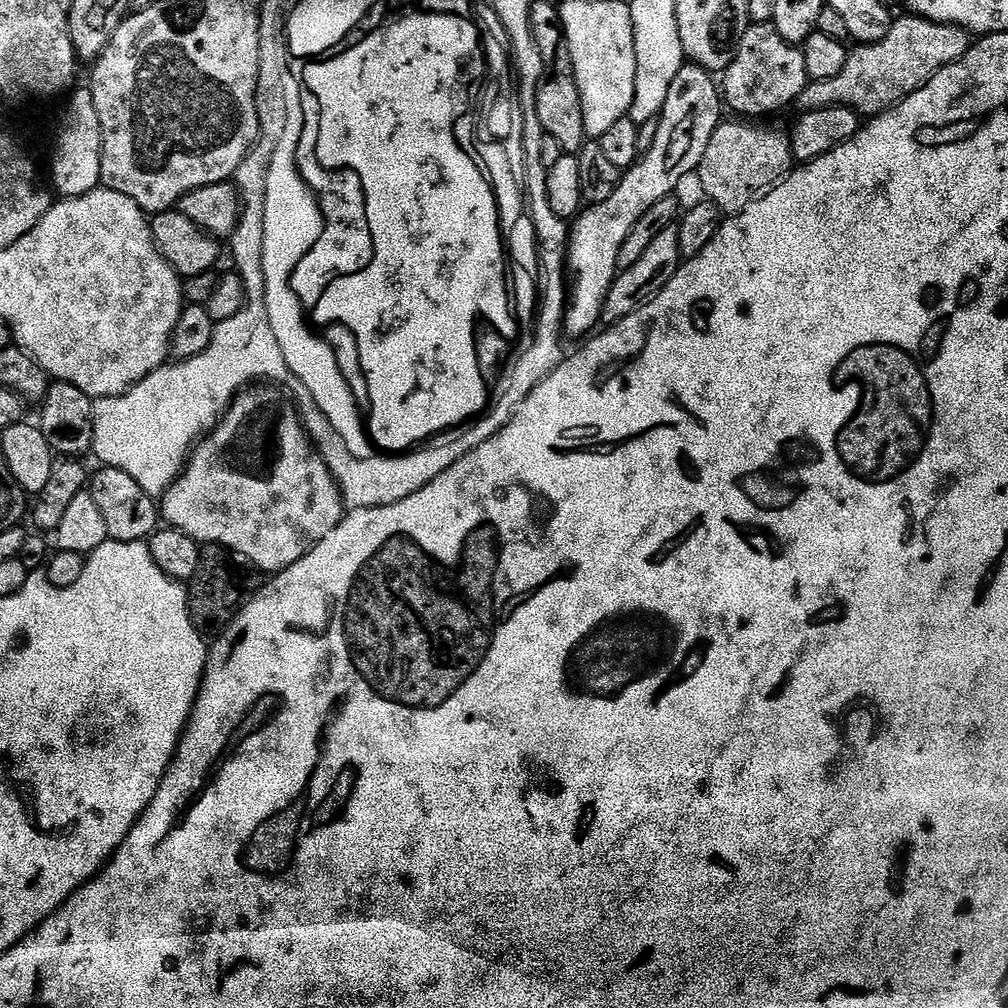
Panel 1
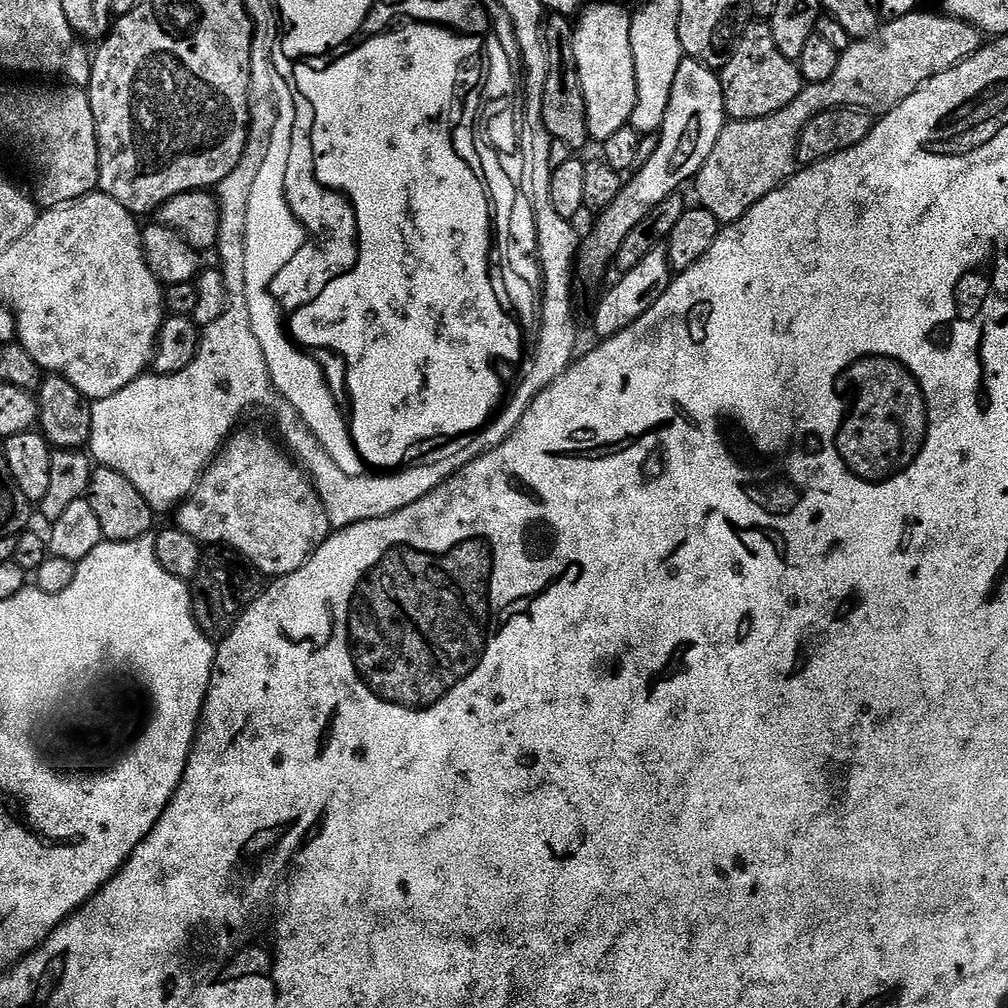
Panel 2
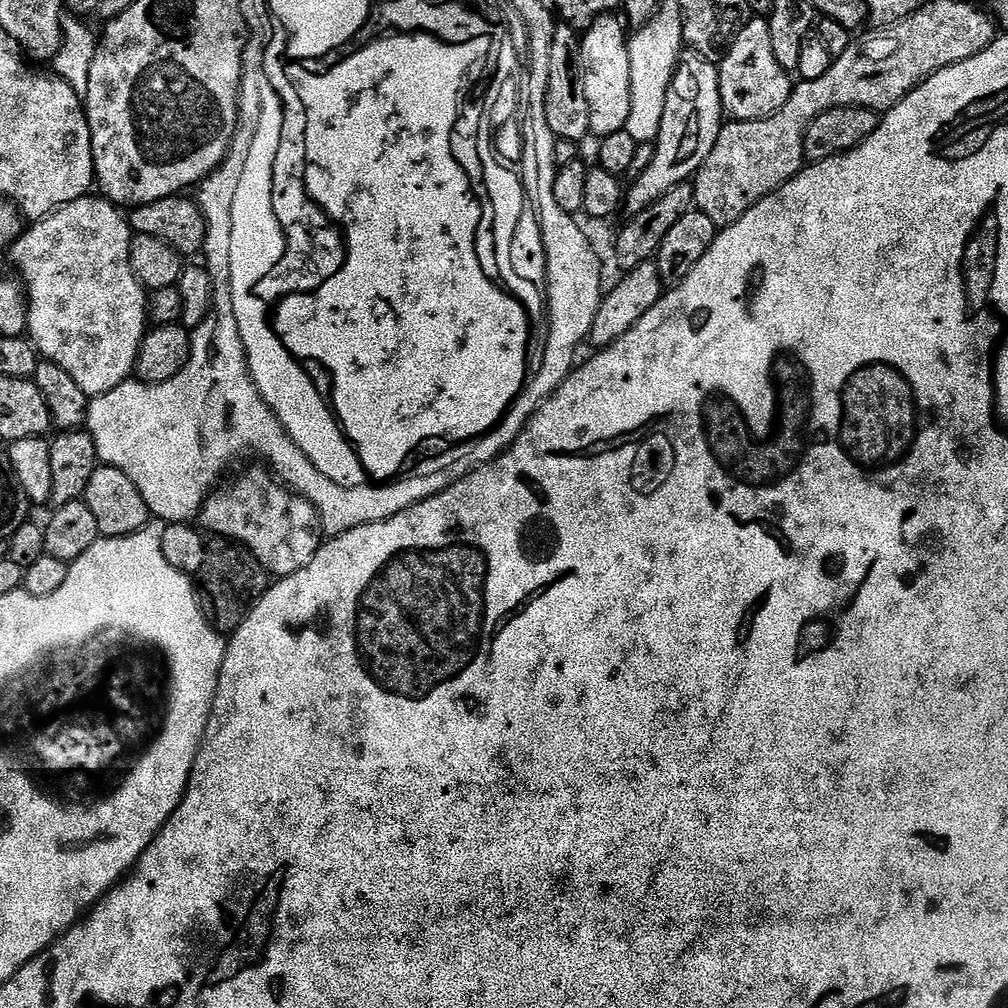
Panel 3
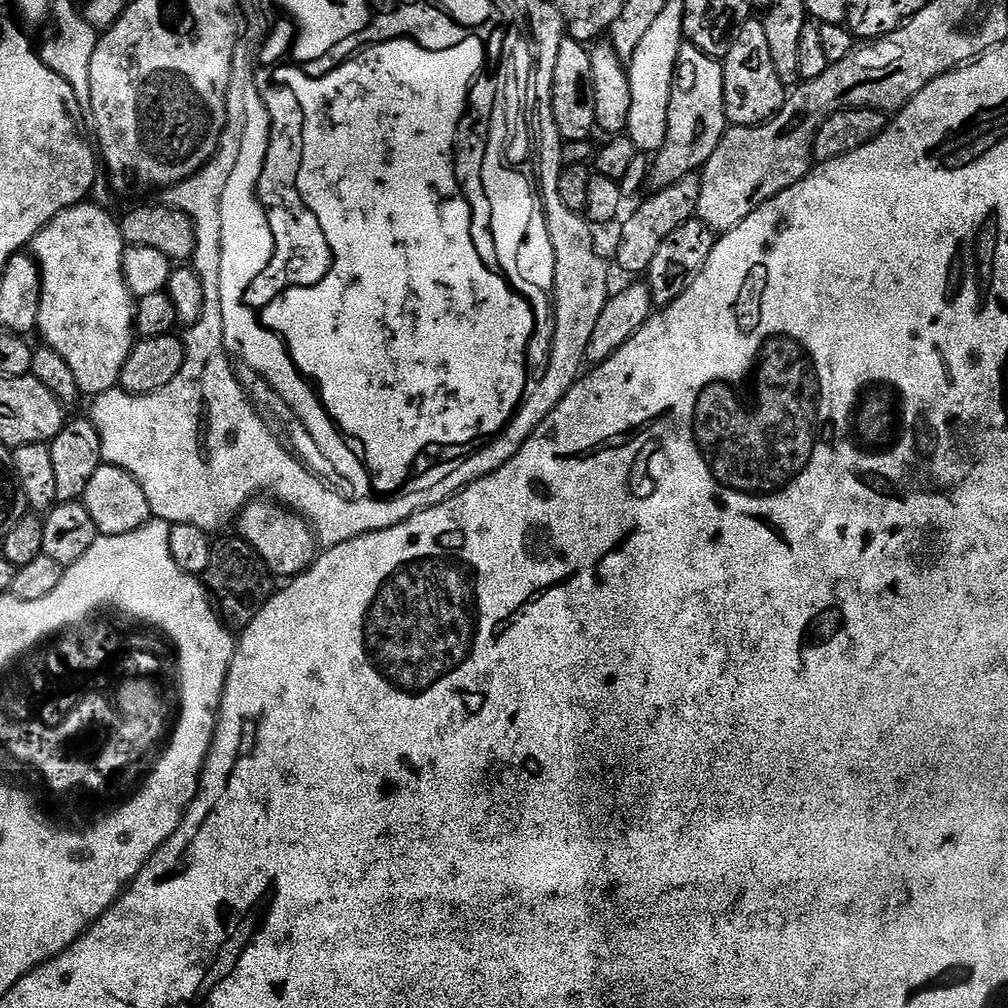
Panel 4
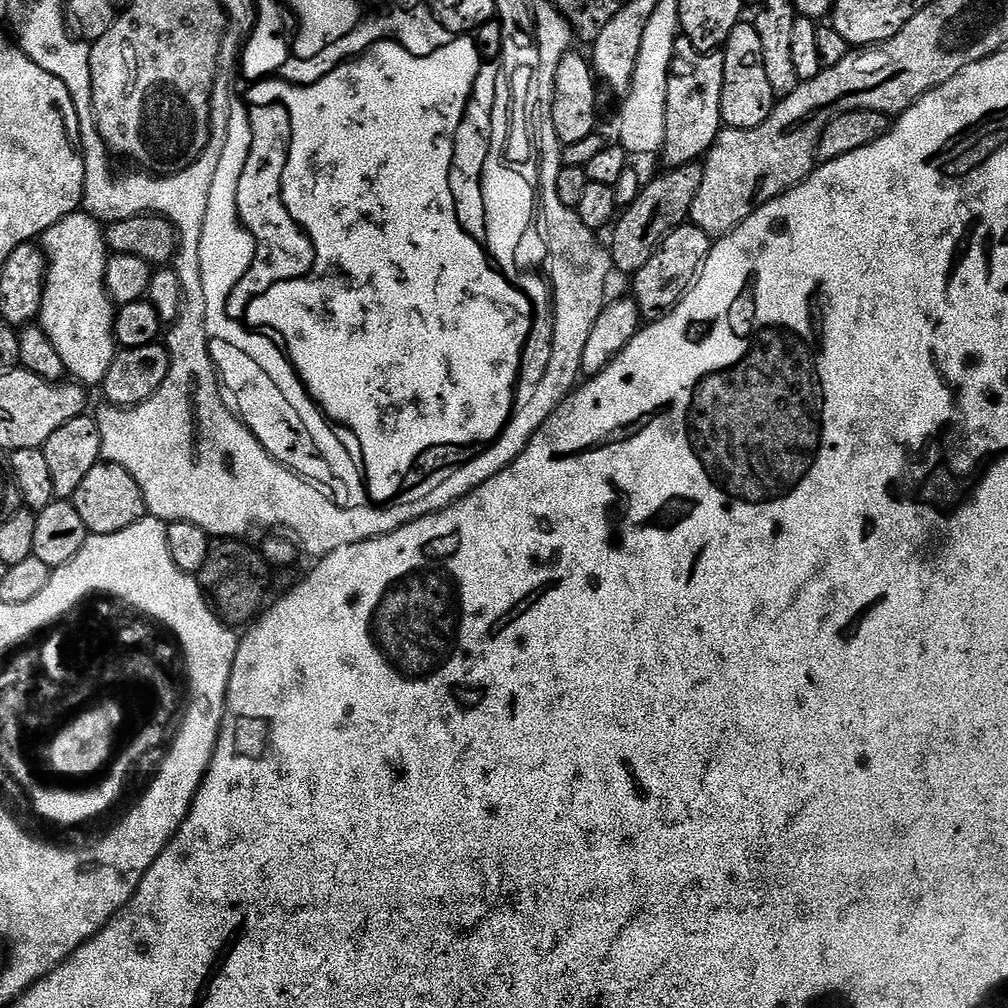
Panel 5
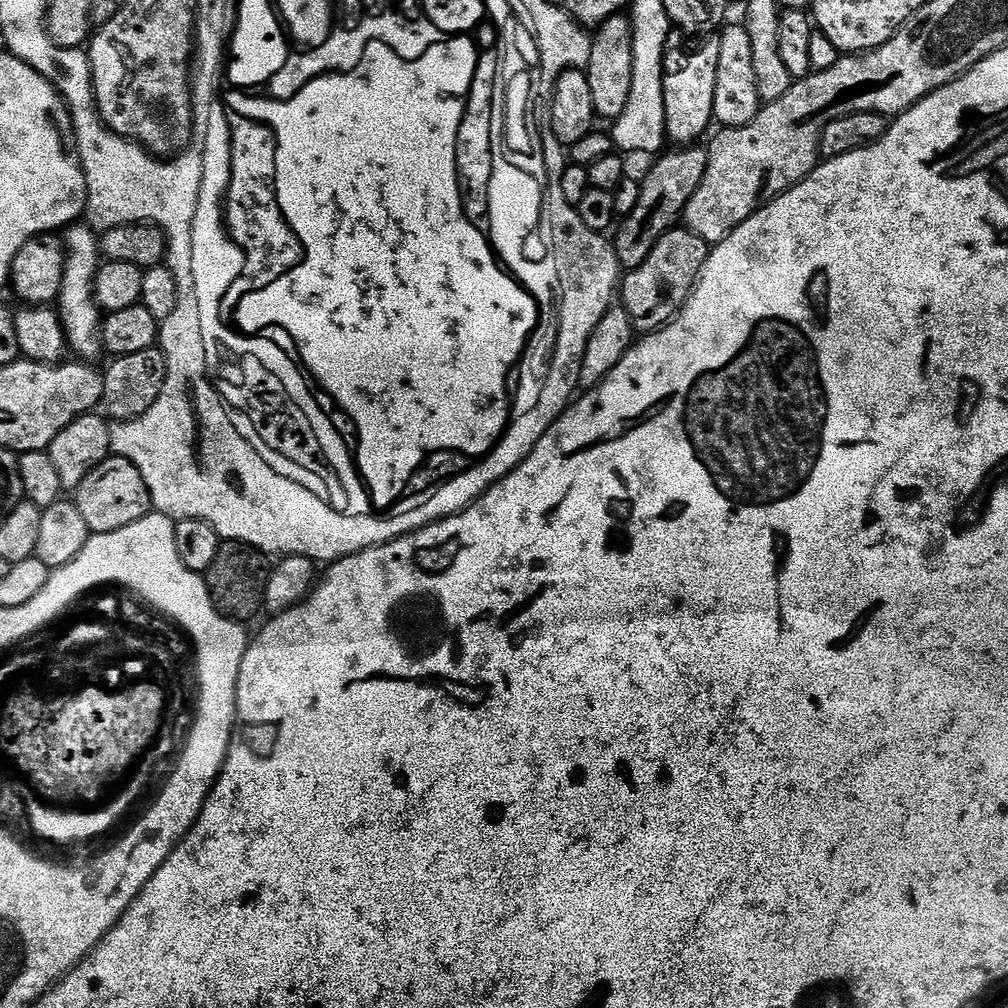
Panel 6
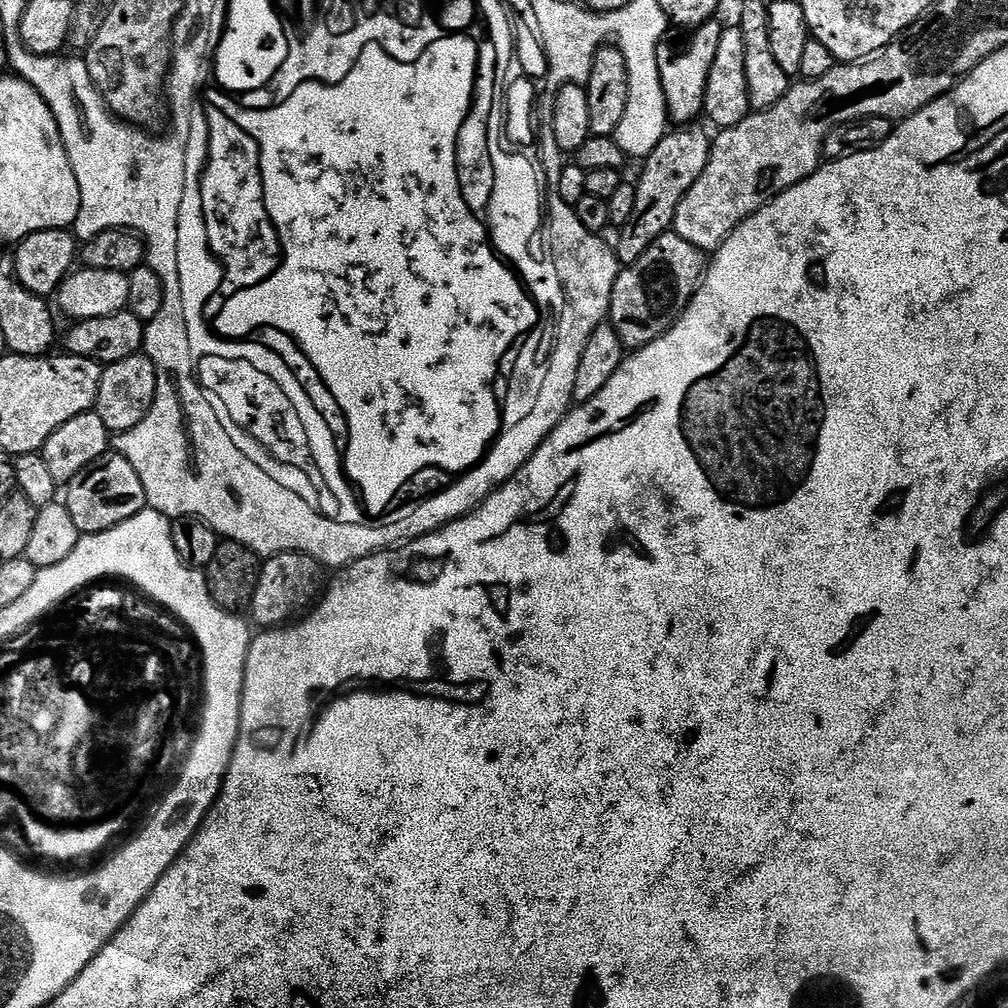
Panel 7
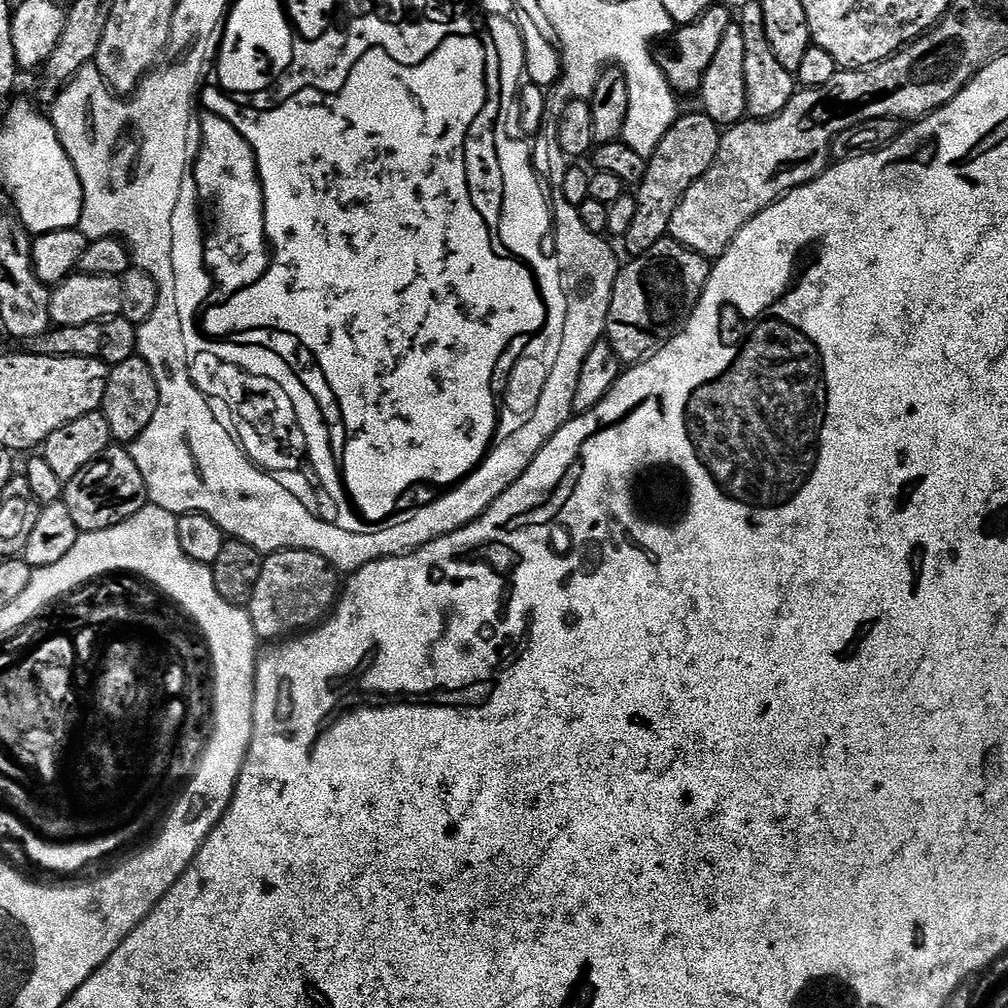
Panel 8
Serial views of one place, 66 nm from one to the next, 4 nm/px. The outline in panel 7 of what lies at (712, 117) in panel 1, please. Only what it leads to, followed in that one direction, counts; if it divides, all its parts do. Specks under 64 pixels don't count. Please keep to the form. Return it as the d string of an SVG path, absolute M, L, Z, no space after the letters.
M713 18L707 24L701 24L691 33L688 45L679 52L671 48L668 42L661 42L656 47L658 74L662 78L662 90L666 94L666 106L671 123L676 126L688 126L692 120L704 111L706 82L710 78L710 66L714 66L714 54L718 54L718 42L722 42L725 25Z

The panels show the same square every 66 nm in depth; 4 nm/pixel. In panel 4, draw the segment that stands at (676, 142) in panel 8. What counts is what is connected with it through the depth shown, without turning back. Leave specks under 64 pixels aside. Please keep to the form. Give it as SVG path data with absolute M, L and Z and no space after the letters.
M691 172L684 178L665 188L655 189L628 217L623 217L624 225L620 228L620 241L616 244L616 264L624 272L647 273L650 262L654 262L654 254L658 254L658 246L682 226L682 222L696 216L698 194L700 193L700 177Z

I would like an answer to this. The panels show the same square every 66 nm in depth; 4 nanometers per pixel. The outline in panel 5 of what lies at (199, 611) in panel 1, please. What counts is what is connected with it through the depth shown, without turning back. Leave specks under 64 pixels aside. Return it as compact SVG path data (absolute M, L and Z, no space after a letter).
M224 538L213 543L206 562L198 574L198 583L209 605L217 616L229 626L248 626L261 615L272 584L270 565L259 547L251 548L240 538Z

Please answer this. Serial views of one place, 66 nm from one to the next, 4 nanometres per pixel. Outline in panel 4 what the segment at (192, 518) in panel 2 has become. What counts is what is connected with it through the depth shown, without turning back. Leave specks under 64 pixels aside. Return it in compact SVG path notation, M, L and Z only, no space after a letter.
M253 498L249 500L238 513L238 524L239 520L240 529L238 529L238 535L240 539L248 543L260 555L262 562L266 562L266 566L273 577L280 578L280 576L284 576L283 578L291 578L299 576L300 573L309 568L318 555L318 541L312 535L312 527L309 526L308 521L300 513L281 506L274 499Z

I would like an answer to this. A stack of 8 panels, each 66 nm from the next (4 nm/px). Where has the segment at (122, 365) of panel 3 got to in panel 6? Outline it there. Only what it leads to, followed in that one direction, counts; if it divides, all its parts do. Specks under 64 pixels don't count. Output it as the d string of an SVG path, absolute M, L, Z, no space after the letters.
M77 222L63 233L62 239L64 241L64 277L60 286L60 295L58 297L58 315L60 317L60 325L64 327L64 334L68 339L69 349L74 353L77 352L77 357L83 358L85 361L95 361L96 355L101 355L102 341L100 338L100 326L102 323L102 309L96 302L96 293L94 291L96 286L96 271L101 266L102 257L100 254L100 246L98 243L97 233L93 232L91 228L85 226L83 223Z

